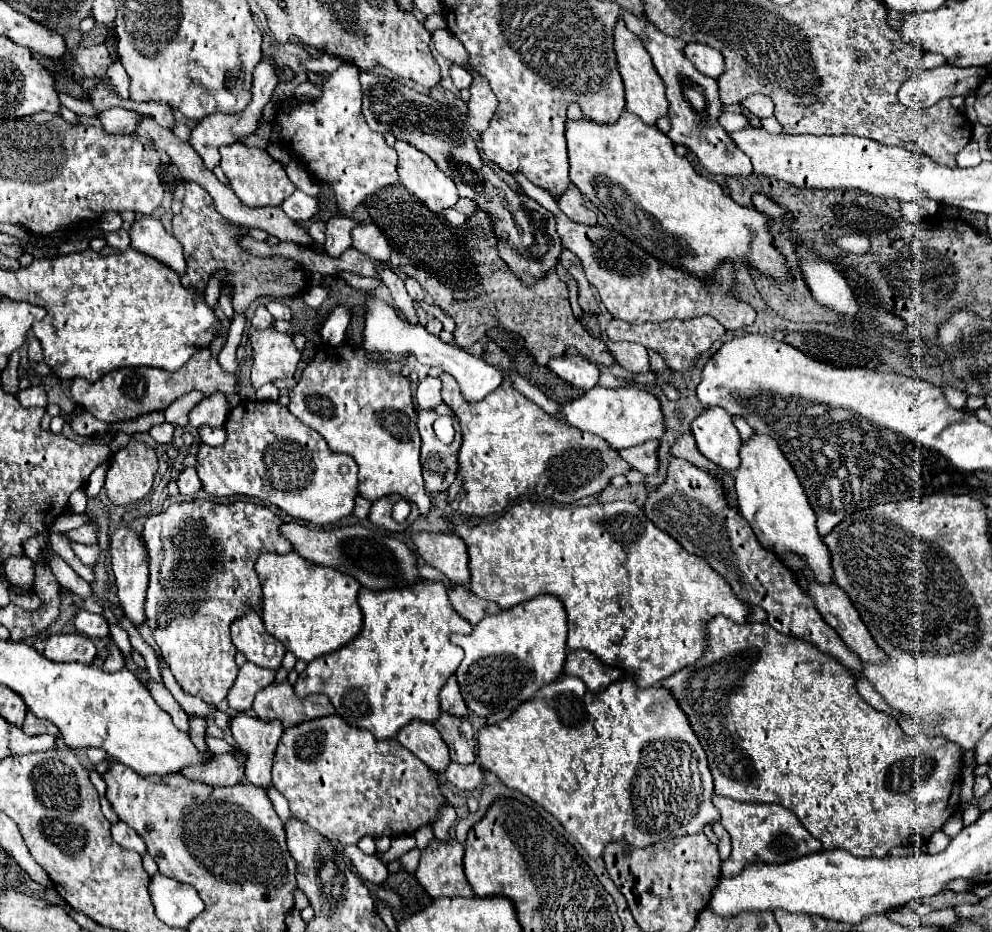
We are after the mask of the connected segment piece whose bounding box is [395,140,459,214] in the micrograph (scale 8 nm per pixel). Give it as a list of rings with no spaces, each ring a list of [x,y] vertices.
[[[403,140],[395,142],[395,150],[399,154],[397,172],[403,188],[407,188],[415,198],[421,200],[421,204],[425,204],[435,214],[439,214],[441,208],[455,206],[459,198],[457,188],[427,154]]]

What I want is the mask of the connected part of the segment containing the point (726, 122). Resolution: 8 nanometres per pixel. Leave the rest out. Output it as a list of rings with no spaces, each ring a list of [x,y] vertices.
[[[723,112],[721,114],[721,126],[729,132],[737,132],[737,130],[745,130],[749,128],[749,120],[743,114],[731,114],[731,112]]]

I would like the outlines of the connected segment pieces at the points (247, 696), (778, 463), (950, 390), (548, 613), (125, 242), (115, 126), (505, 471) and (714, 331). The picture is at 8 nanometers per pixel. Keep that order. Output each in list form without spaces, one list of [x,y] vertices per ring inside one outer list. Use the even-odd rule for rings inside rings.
[[[245,662],[241,668],[239,668],[239,674],[237,674],[237,680],[233,684],[233,688],[229,690],[229,706],[235,710],[235,712],[245,712],[253,706],[253,698],[259,690],[267,688],[269,684],[275,682],[275,670],[269,670],[269,668],[261,668],[253,662]]]
[[[753,434],[743,442],[739,450],[741,464],[735,472],[735,490],[739,500],[739,510],[743,518],[751,524],[761,546],[783,556],[785,552],[797,552],[807,560],[807,576],[817,582],[833,582],[829,550],[817,534],[815,512],[811,510],[807,496],[791,468],[789,460],[783,456],[779,444],[767,434]]]
[[[941,386],[941,390],[943,390],[943,396],[945,396],[945,400],[953,406],[953,408],[965,408],[965,394],[963,394],[963,390],[959,390],[959,388],[953,388],[953,386]]]
[[[553,594],[537,596],[509,610],[503,610],[501,614],[485,616],[469,636],[453,634],[451,642],[465,650],[465,658],[455,672],[463,700],[469,710],[473,710],[477,716],[487,718],[499,708],[519,708],[523,702],[529,702],[543,686],[561,678],[567,656],[567,612],[563,602],[557,600]]]
[[[125,230],[109,232],[109,234],[105,234],[105,240],[107,240],[107,244],[113,246],[113,248],[119,248],[119,250],[129,248],[129,234],[127,234]]]
[[[107,108],[97,114],[99,124],[111,134],[133,134],[137,126],[137,112],[125,108]]]
[[[487,342],[483,359],[490,365],[496,367],[503,375],[503,382],[497,390],[493,390],[489,396],[485,396],[477,404],[467,404],[457,380],[451,374],[443,374],[443,402],[455,412],[459,418],[461,430],[463,430],[463,444],[459,450],[459,472],[463,476],[463,488],[467,490],[461,504],[459,512],[463,516],[491,516],[491,514],[501,514],[511,502],[515,502],[521,496],[527,494],[537,494],[551,498],[555,502],[575,502],[585,496],[593,496],[603,492],[609,486],[609,480],[615,474],[627,474],[633,470],[615,448],[609,446],[601,436],[581,432],[565,422],[565,416],[551,416],[537,404],[533,404],[529,398],[525,398],[511,380],[511,372],[515,370],[511,354],[501,350],[495,342]]]
[[[701,316],[701,318],[693,318],[693,320],[667,320],[663,324],[639,324],[639,326],[631,326],[623,320],[611,318],[605,332],[607,332],[609,340],[627,340],[627,342],[643,344],[647,350],[661,354],[669,368],[673,368],[677,372],[689,372],[695,366],[695,362],[699,360],[699,356],[705,354],[713,346],[713,342],[723,340],[727,330],[717,320]]]

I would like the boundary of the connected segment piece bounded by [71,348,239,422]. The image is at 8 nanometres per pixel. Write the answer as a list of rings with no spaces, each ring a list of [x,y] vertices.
[[[205,348],[205,350],[197,350],[197,354],[193,354],[189,362],[185,362],[185,366],[181,366],[175,372],[167,372],[159,368],[119,368],[105,374],[97,382],[87,382],[85,378],[73,378],[71,396],[81,408],[85,408],[95,418],[103,422],[119,422],[119,420],[137,418],[153,410],[165,410],[173,400],[177,400],[179,396],[191,390],[201,390],[205,392],[205,396],[211,396],[215,390],[219,390],[227,396],[229,406],[233,408],[239,402],[239,396],[235,392],[235,382],[237,382],[235,376],[225,374],[219,368],[217,358],[213,358],[209,348]]]

